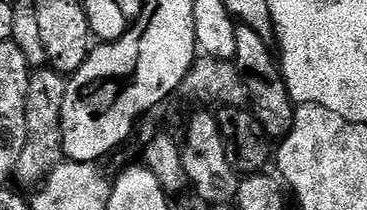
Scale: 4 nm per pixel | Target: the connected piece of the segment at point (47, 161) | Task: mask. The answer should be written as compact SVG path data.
M40 67L30 79L30 88L26 90L26 135L28 143L22 147L22 155L16 164L17 182L24 185L39 186L65 160L64 144L60 135L60 115L62 99L66 99L68 86L65 74L51 67Z

